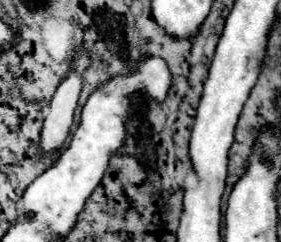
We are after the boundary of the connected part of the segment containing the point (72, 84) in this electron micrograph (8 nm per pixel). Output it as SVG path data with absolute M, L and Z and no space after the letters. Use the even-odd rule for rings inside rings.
M83 52L81 56L75 58L73 72L59 84L49 104L49 114L45 118L43 132L41 132L41 158L47 158L59 152L59 148L67 140L73 124L73 112L77 108L77 98L81 92L83 72L87 68L89 68L89 54Z

